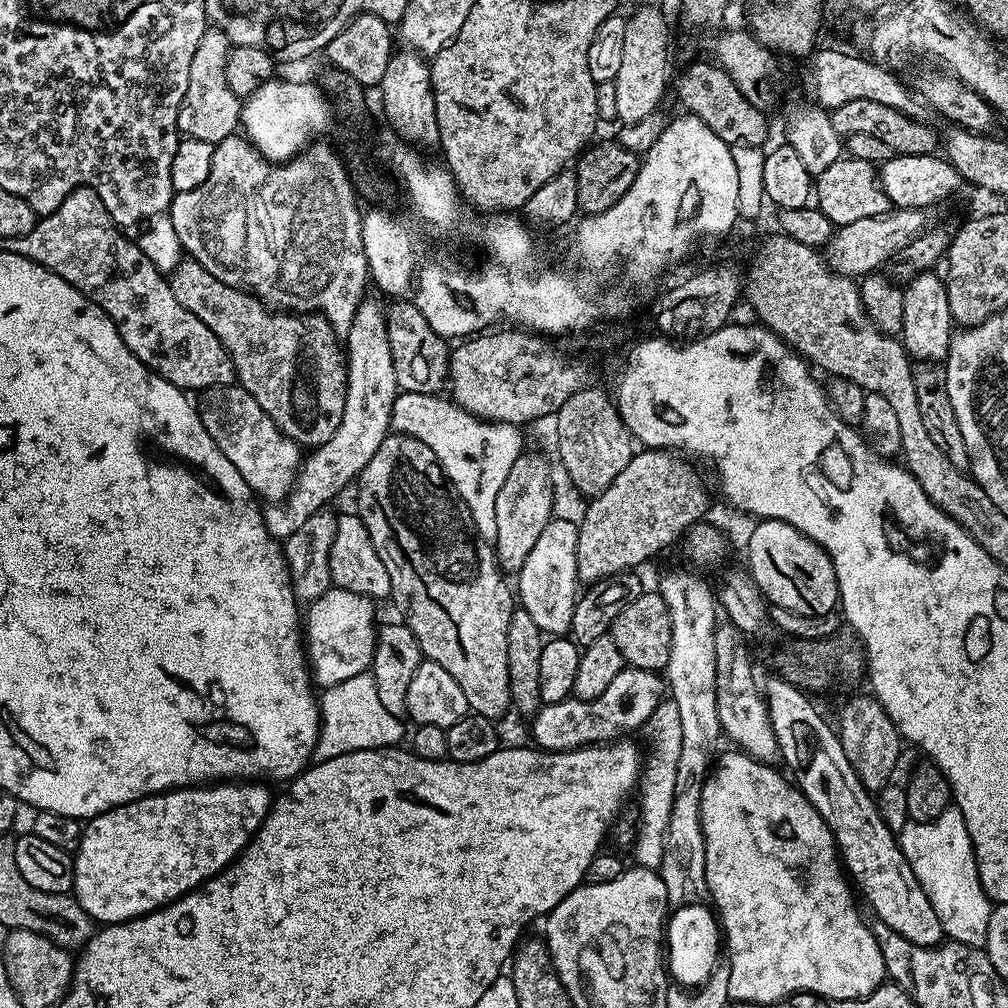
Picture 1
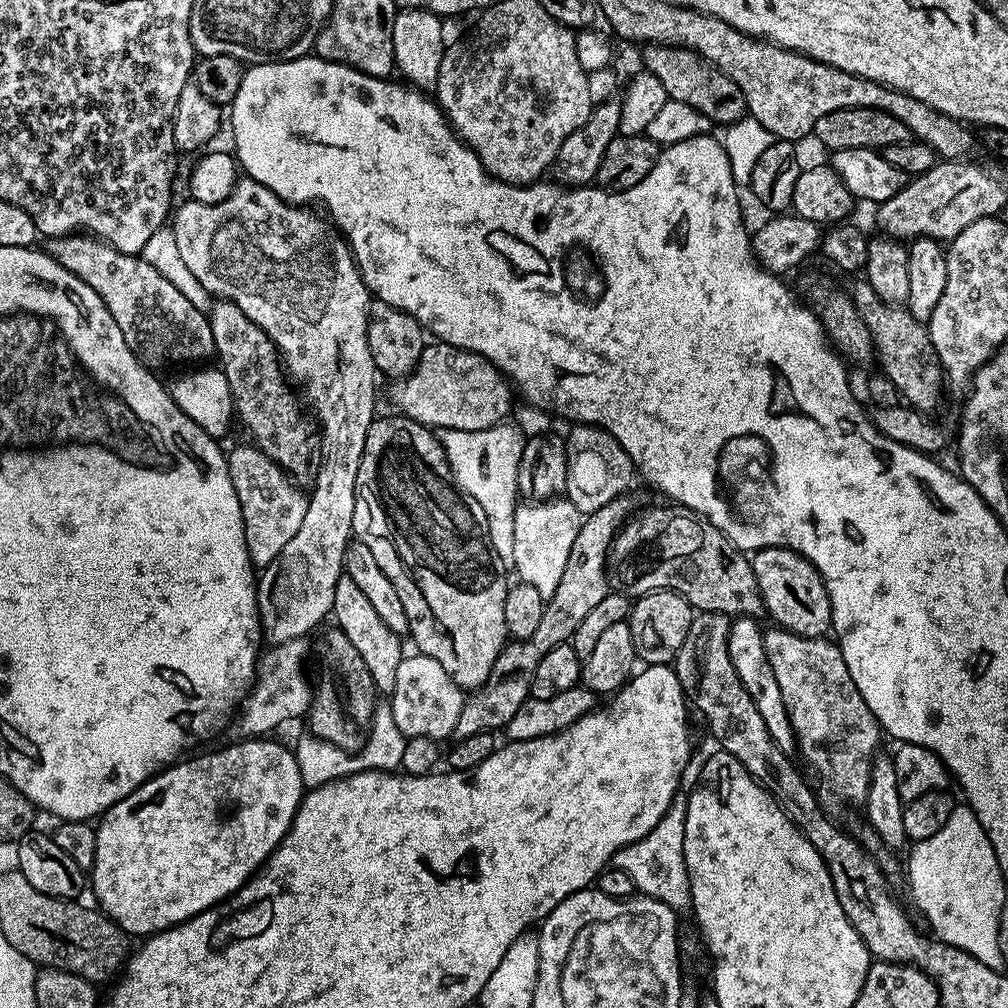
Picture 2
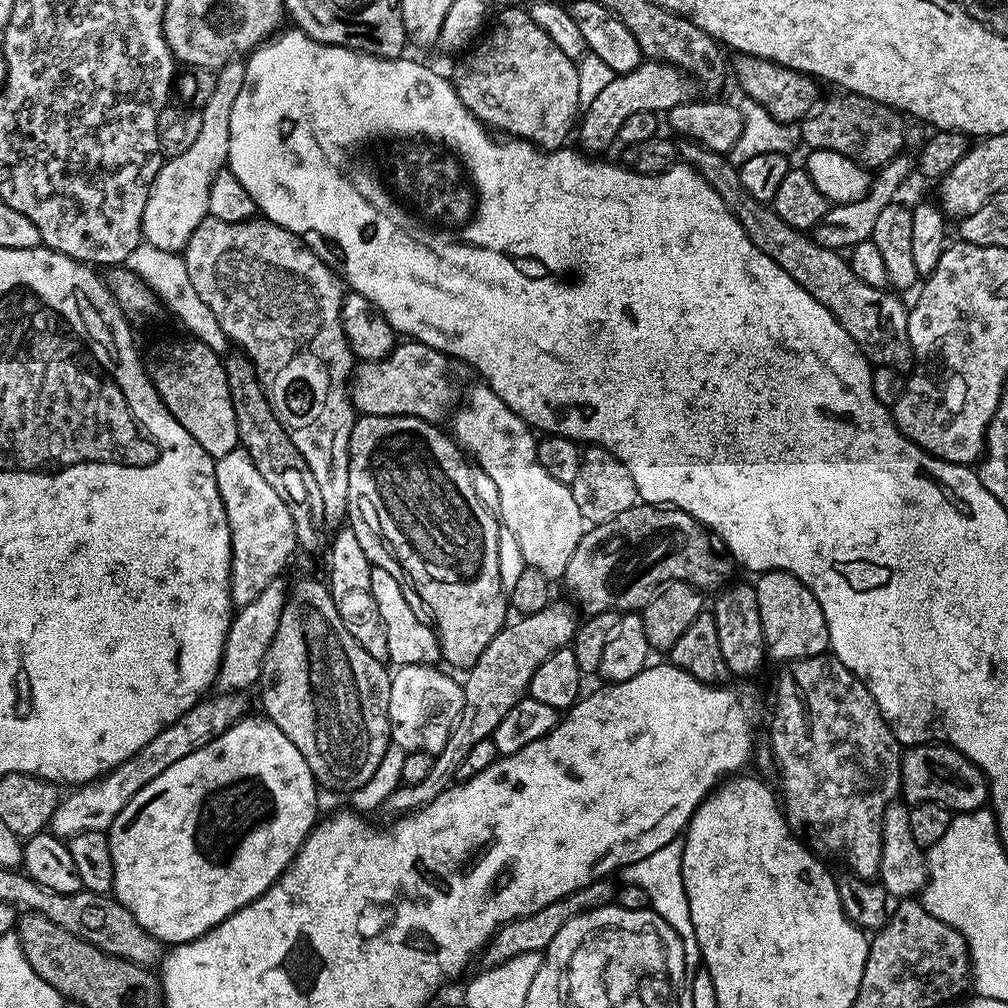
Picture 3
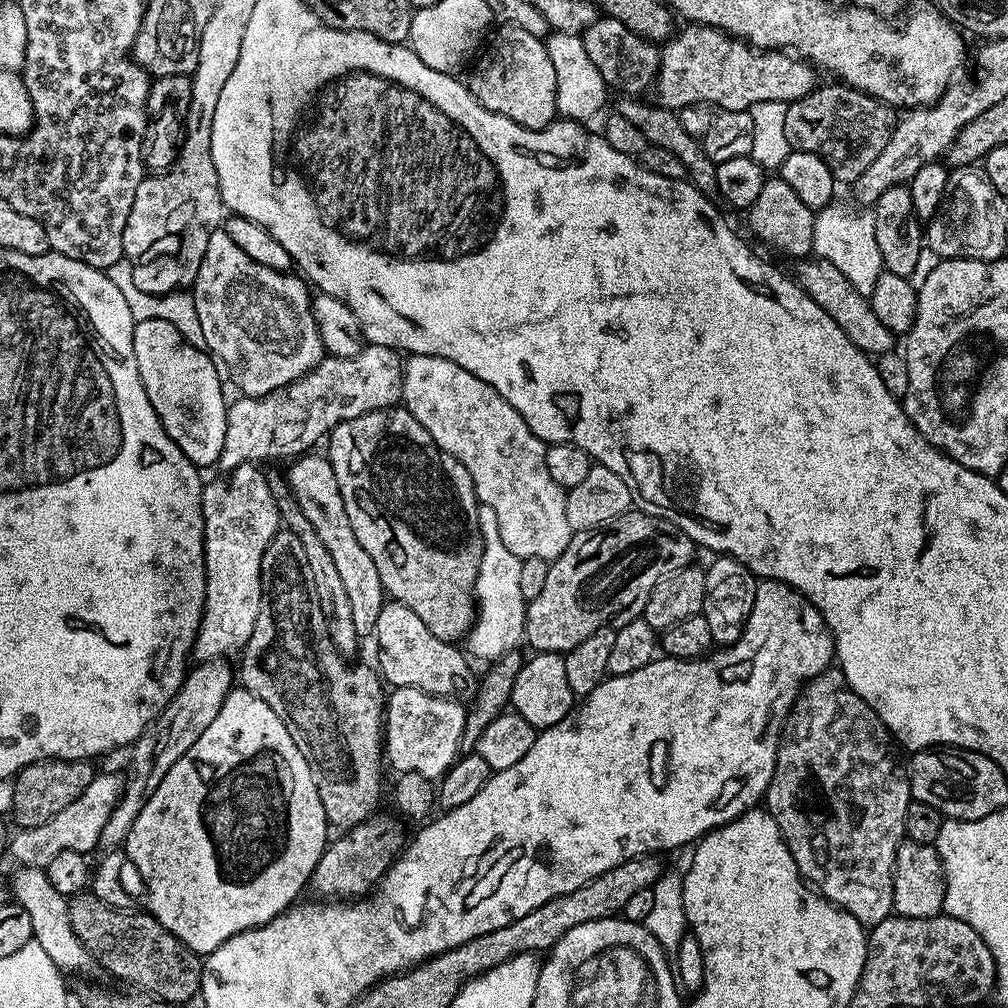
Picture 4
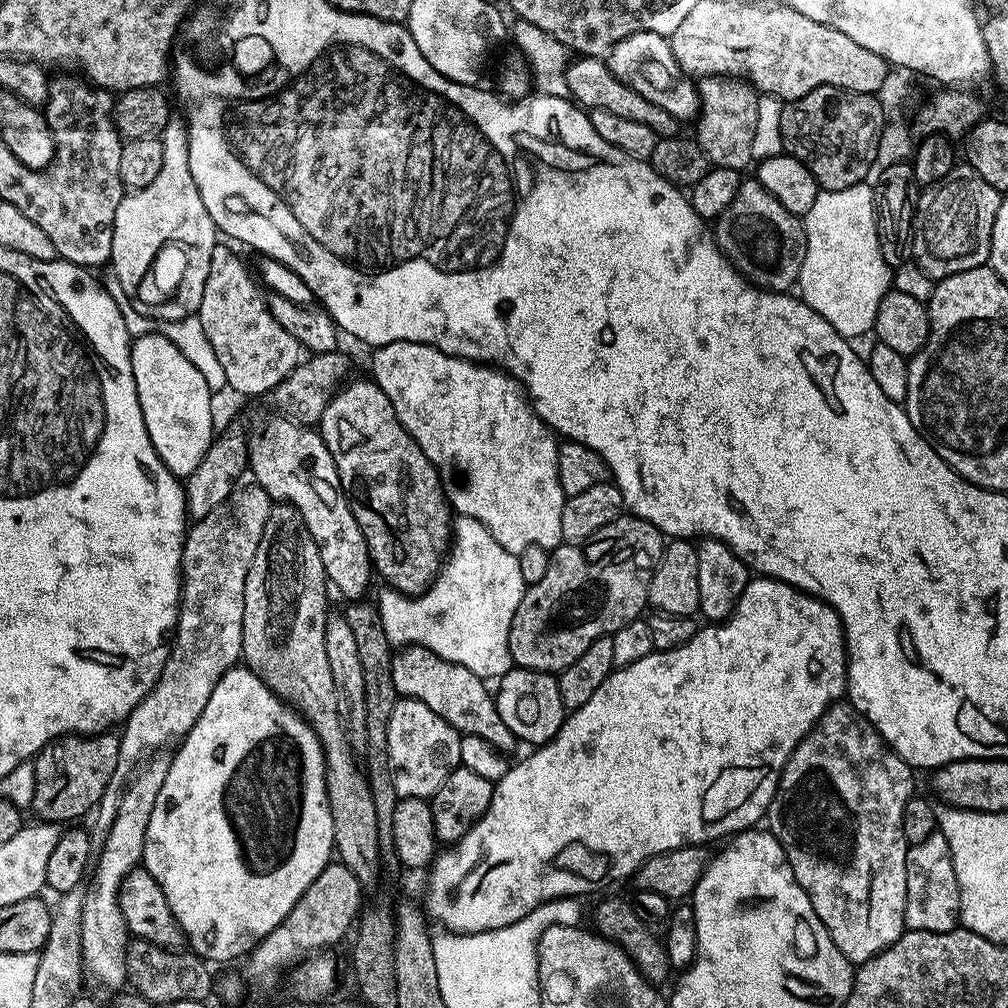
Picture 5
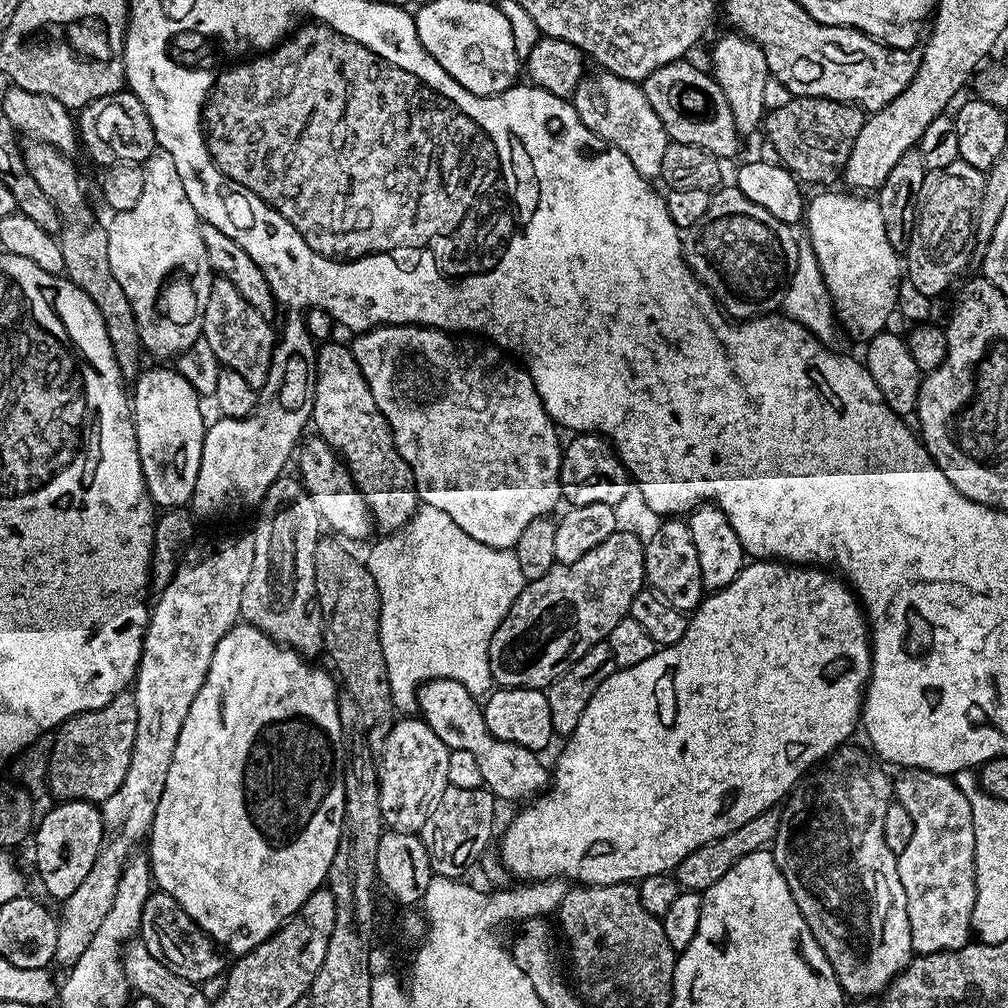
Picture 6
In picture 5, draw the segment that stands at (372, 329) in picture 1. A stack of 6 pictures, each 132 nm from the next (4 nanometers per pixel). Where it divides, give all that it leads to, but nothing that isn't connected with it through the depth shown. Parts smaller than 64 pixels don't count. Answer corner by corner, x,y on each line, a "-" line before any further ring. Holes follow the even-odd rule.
248,482
245,488
233,487
225,500
206,514
206,518
195,521
187,529
180,563
180,613
176,619
176,631
170,640
168,661
158,678
158,682
138,702
138,706
128,715
119,733
120,753
118,766
102,794
99,804
94,809
96,816
97,841
103,842
110,826
114,822
114,814
118,814
118,806
124,797
130,777
153,754
167,749
167,744
175,745
184,739
198,722
202,710
206,710
206,702
210,702
210,694
214,694
214,686
218,686
221,678
229,668
237,667
242,656
242,614
244,613
244,595
246,594
246,574
250,570
250,562
254,562
254,554
258,554
258,542
262,542
262,530
266,530
266,518
270,518
273,501
254,482

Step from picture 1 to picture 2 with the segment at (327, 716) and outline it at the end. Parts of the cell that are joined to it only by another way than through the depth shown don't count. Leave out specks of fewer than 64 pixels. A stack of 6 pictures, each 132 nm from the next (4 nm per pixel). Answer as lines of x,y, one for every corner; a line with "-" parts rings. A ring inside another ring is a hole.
387,703
376,705
376,713
372,719
372,731
364,747
351,753
344,748
336,748
330,742
317,740
311,734
305,734
297,744
294,744
296,761
302,774
305,789
317,788
331,780
340,780
355,772
391,772
400,768
402,750
406,750
406,738
402,730
394,722
394,714

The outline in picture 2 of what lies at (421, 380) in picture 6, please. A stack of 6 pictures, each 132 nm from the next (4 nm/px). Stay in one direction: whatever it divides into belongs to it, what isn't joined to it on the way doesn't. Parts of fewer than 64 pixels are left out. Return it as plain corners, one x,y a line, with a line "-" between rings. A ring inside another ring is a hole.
553,498
539,502
524,502
517,507
514,514
514,562
511,567
517,572
519,583
534,586
544,601
548,601
558,590
558,582
562,582
562,574
566,571
566,558
570,558
570,546
574,546
574,538
578,538
578,530
582,514
567,498

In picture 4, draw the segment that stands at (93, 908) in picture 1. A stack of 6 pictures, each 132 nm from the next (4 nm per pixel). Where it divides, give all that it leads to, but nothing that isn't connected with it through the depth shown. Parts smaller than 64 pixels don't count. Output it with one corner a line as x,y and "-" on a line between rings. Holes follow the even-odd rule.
236,686
222,702
218,710
218,718
214,718
214,722
210,722
210,726
202,730
202,738
198,738
198,742
194,742
194,746
190,746
190,750
186,750
186,754
182,754
182,758
178,758
178,762
170,766
158,790
150,794
146,806
142,806
138,818
134,818
134,824
130,826
130,834
124,840
122,851
128,857
129,865
134,872
136,868
145,890
148,891
146,908
150,915
162,926
166,926
166,930
170,930
170,934
177,936
190,951
207,954
218,950
218,946
234,938
234,934
270,922
275,916
297,903
299,896
296,895
303,888
309,887
312,871
318,866
325,848
330,843
328,831
330,831
330,825
326,818
326,810
322,806
322,798
318,798
318,786
314,782
314,774
302,750
294,746
294,738
290,738
290,730
286,730
282,718
278,718
278,714
274,714
274,710
270,710
270,706
262,702
262,698
258,698
243,686

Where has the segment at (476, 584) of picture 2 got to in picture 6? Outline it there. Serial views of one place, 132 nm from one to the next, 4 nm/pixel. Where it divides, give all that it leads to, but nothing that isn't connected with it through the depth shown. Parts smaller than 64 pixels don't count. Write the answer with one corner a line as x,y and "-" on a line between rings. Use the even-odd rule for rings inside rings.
321,343
316,354
316,393
313,398
311,423
314,426
316,424
315,431
318,436
333,448
336,455
340,457
343,467
352,473
352,480
358,491
363,494
368,507
371,508
379,531
381,528
381,533
384,534
398,532
412,519
418,507
414,474
406,458
398,454
390,426
382,410
378,410
378,402
374,402
374,394
370,394
370,386
354,358
351,347
347,343
336,343

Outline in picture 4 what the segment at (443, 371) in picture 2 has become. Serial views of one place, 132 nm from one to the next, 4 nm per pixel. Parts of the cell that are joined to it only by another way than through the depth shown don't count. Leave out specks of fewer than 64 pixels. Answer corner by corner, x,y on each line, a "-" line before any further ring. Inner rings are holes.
368,344
350,358
325,355
319,364
287,388
265,396
241,395
240,400
228,404
226,438
219,467
230,473
238,466
260,460
276,460
279,456
299,458
315,449
312,447
342,422
379,408
399,405
403,395
404,366
397,349

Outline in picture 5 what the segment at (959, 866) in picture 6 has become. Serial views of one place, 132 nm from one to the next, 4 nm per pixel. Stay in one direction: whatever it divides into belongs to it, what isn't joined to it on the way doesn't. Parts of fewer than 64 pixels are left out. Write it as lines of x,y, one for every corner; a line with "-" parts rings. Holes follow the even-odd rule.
939,830
926,842
911,845
906,854
906,910
904,923
914,930
945,932
960,919
960,891
950,858
950,846

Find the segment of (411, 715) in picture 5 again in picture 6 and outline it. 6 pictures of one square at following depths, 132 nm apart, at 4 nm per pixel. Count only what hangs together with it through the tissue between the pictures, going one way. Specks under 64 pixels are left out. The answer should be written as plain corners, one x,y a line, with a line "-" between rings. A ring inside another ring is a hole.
400,718
392,725
390,734
384,743
384,751
378,756
378,779
380,782
380,805
382,806
382,818
385,825
393,832
419,833
420,827
426,822
426,818
432,812
432,807
438,802
438,798
449,787
446,778
446,766
450,763
448,757
450,749
430,730
430,726
422,718

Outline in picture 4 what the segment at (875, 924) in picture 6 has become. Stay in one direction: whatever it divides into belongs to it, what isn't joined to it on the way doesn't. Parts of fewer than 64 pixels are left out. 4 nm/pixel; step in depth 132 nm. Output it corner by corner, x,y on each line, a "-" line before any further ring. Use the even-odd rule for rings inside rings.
829,666
801,687
796,705
780,731
776,773
768,787
766,810
778,822
801,876
831,904
837,904
865,926
893,915
894,862
898,846
905,839
906,810
913,801
908,770
900,755
901,749
882,718
854,694
839,667

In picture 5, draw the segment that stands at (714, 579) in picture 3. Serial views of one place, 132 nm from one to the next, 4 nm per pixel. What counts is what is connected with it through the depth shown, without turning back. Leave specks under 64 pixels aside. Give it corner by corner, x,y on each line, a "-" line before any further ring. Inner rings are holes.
621,514
598,530
583,544
562,542
551,549
546,574
538,582
527,585
518,610
514,610
514,622
510,622
508,649
513,665
535,672
558,674
570,662
577,660
594,642
603,636
611,636
626,622
637,619
648,604
648,587
652,572
664,552
666,537
650,522
631,514

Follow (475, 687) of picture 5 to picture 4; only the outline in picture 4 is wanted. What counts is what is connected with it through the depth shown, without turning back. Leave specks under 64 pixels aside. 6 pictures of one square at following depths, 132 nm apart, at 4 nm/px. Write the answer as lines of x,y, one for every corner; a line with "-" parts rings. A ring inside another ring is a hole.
394,599
385,602
382,614
378,614
374,639
380,647
379,675
392,688
417,688
431,696
449,698
464,698
464,695
467,697
473,691
474,680
472,684
469,657
463,651
460,653
455,643
430,634
426,622
422,622
422,618
418,618
418,614
410,610
410,606
400,604

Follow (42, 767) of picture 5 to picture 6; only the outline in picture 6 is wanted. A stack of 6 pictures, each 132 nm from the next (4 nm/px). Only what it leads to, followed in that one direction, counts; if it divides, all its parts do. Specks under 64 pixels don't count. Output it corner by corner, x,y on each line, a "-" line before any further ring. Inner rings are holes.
131,691
115,696
106,706
98,710
83,712
64,721
53,735
52,753
46,777
47,791
56,795
57,801
88,800
94,805
101,805
118,786
122,786
122,778
126,778
126,770
130,770
130,754
134,750
134,734
138,734
138,706
136,697

